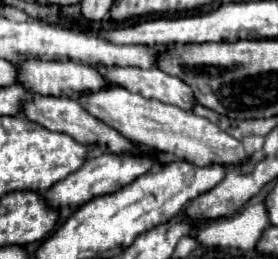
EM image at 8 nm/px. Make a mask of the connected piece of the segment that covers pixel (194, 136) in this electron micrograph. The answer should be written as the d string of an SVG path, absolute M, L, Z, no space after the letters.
M105 86L97 92L85 92L79 96L79 104L91 116L115 128L131 142L145 148L155 148L157 152L171 152L179 160L191 160L193 164L239 164L245 160L243 144L225 134L213 122L171 104L147 100L141 94L133 94L121 86Z

